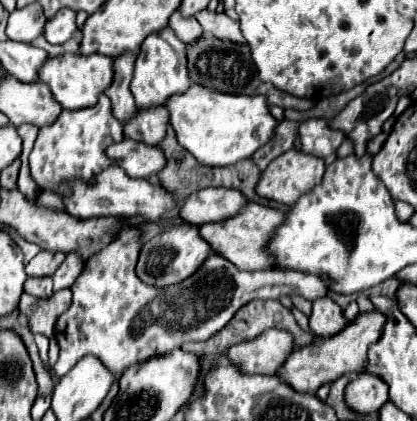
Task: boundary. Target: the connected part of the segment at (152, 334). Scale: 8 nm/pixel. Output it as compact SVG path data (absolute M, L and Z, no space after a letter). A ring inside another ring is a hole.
M121 228L115 238L95 252L85 262L85 270L71 286L73 302L67 312L63 312L55 324L55 340L59 344L59 360L53 366L57 378L65 376L77 360L91 354L99 358L115 376L131 366L133 362L145 362L147 358L161 356L179 348L185 342L207 340L227 326L233 314L251 300L299 294L307 300L317 300L327 296L325 286L313 274L281 272L281 270L259 270L241 272L225 258L211 254L205 266L177 286L157 290L145 286L135 276L135 260L141 250L141 230Z

